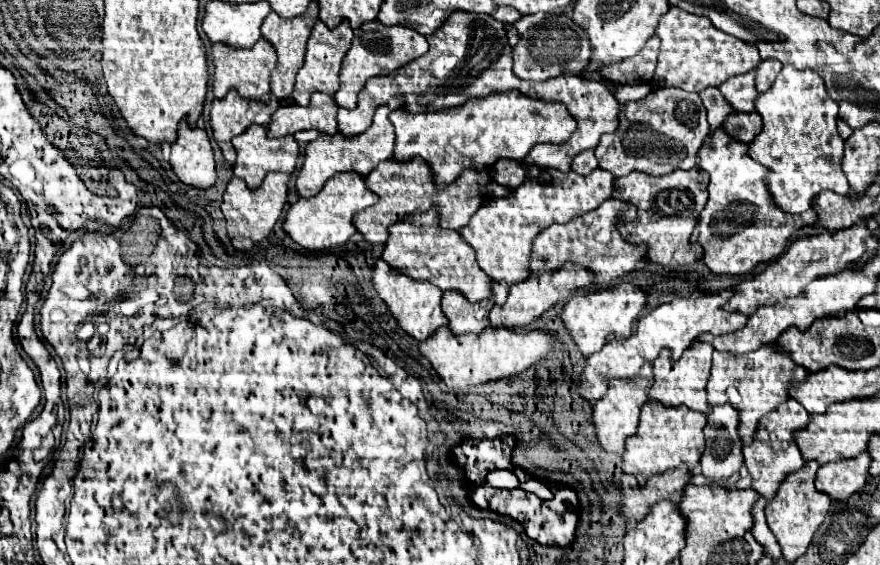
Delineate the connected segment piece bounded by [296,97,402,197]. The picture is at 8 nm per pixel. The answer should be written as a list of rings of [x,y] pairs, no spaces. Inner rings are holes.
[[[394,97],[390,99],[388,105],[384,107],[378,107],[376,115],[374,115],[374,121],[372,125],[356,135],[356,137],[340,137],[340,135],[318,135],[318,139],[310,141],[304,149],[304,165],[296,177],[296,191],[300,197],[314,197],[322,187],[324,183],[334,175],[334,173],[344,173],[344,171],[354,171],[354,173],[360,173],[362,177],[366,177],[372,169],[376,169],[376,165],[380,161],[386,161],[392,157],[392,147],[394,147],[394,131],[392,131],[392,125],[390,125],[390,119],[388,119],[388,113],[398,109],[402,105],[402,97]]]

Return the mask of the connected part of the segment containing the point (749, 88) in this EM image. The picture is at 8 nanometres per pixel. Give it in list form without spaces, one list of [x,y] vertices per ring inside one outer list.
[[[730,77],[718,89],[734,111],[738,113],[754,111],[754,99],[758,97],[754,77]]]

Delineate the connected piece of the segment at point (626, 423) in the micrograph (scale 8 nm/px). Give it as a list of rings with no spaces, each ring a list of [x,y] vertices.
[[[630,379],[610,381],[606,395],[600,401],[596,401],[592,409],[592,423],[596,427],[596,439],[604,451],[618,453],[618,455],[624,453],[624,441],[636,433],[640,407],[646,401],[648,401],[648,389],[636,387]]]

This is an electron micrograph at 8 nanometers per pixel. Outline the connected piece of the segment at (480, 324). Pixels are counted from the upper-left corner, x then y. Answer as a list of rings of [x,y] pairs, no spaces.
[[[458,291],[442,293],[442,311],[448,317],[448,329],[456,335],[480,333],[488,325],[488,311],[492,301],[484,299],[480,303],[468,303]]]

